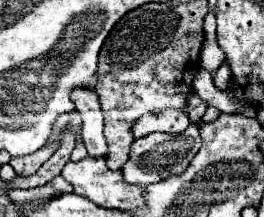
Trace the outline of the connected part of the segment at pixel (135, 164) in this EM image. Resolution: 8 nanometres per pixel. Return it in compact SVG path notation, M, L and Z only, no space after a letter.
M188 126L182 134L148 134L144 138L134 140L130 148L130 158L122 168L124 180L128 184L146 188L150 184L156 184L168 176L178 176L186 170L190 160L200 150L200 134L198 126Z

